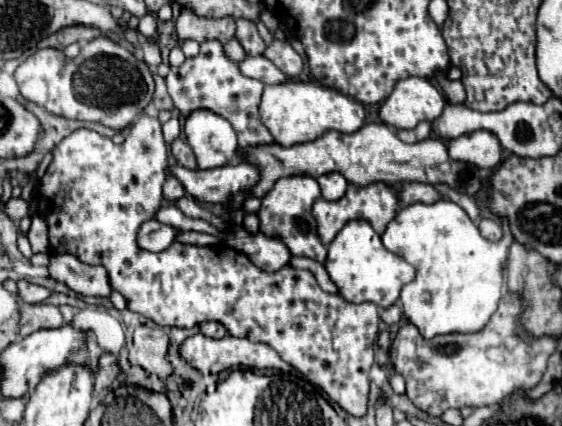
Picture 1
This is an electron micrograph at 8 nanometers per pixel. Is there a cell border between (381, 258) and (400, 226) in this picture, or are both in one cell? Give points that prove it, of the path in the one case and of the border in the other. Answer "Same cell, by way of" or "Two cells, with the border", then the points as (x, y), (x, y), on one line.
Two cells, with the border (381, 235), (383, 245), (388, 250), (401, 256), (415, 268), (414, 281), (402, 288), (398, 302)

